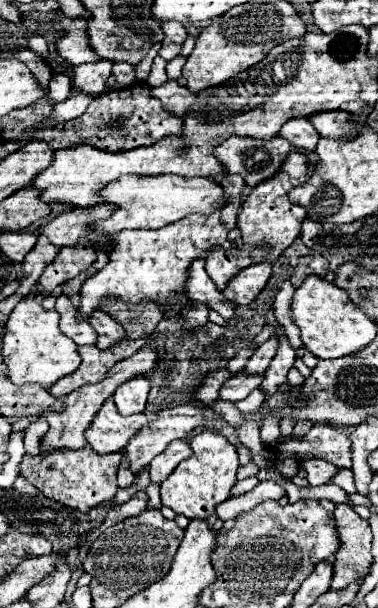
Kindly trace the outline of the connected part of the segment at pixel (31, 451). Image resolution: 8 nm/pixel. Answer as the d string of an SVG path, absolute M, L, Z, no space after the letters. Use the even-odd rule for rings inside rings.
M39 417L39 421L33 421L25 433L23 433L23 441L25 441L25 455L29 457L35 457L41 453L39 449L39 443L41 443L41 437L47 433L47 421L43 417Z

